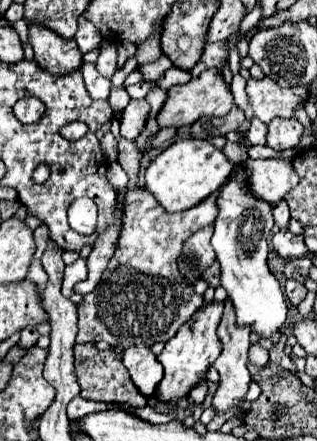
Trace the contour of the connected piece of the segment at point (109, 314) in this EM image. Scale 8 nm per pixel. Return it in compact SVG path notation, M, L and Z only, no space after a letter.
M135 189L127 191L125 195L125 219L123 219L123 231L119 237L119 245L115 255L111 257L107 269L101 275L101 283L95 291L83 297L83 301L77 305L79 313L79 335L77 343L97 343L107 341L117 351L123 351L131 345L155 345L155 343L167 343L183 323L187 323L193 313L203 307L203 297L193 291L193 285L185 281L185 277L179 273L177 259L181 255L181 245L187 237L191 237L195 231L203 229L205 225L211 225L217 217L217 199L219 191L209 195L209 199L201 201L197 207L181 213L167 213L157 199L147 189Z

